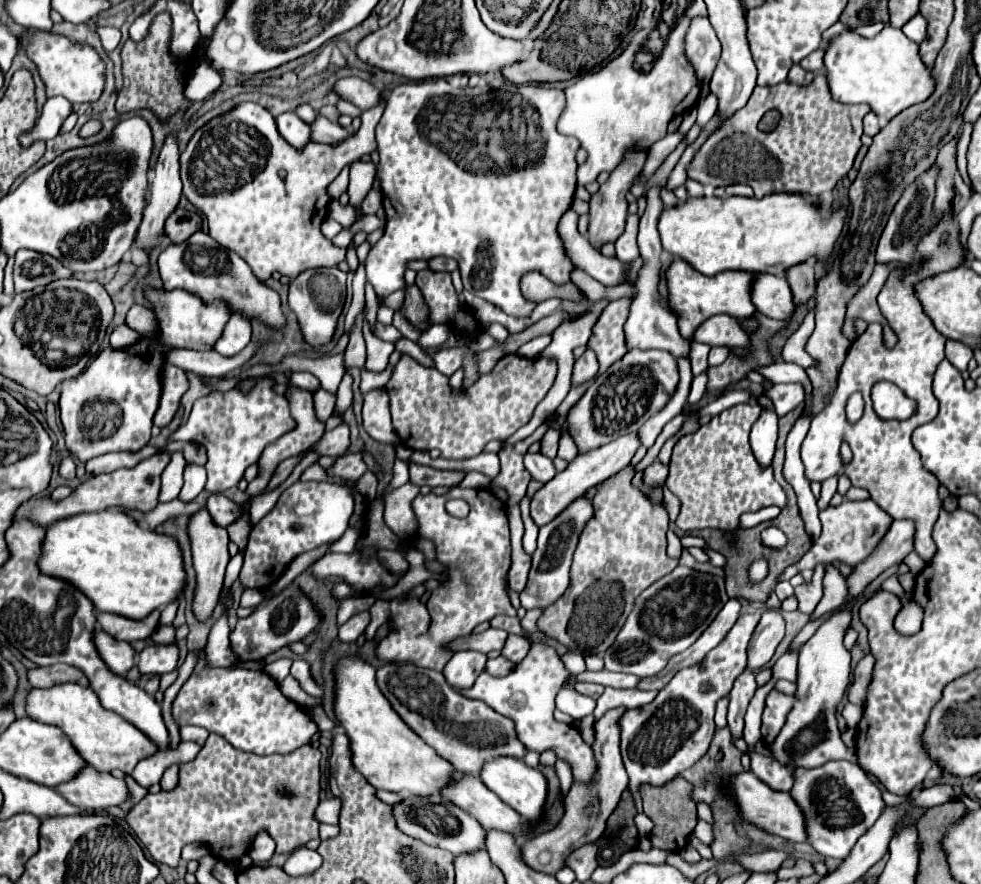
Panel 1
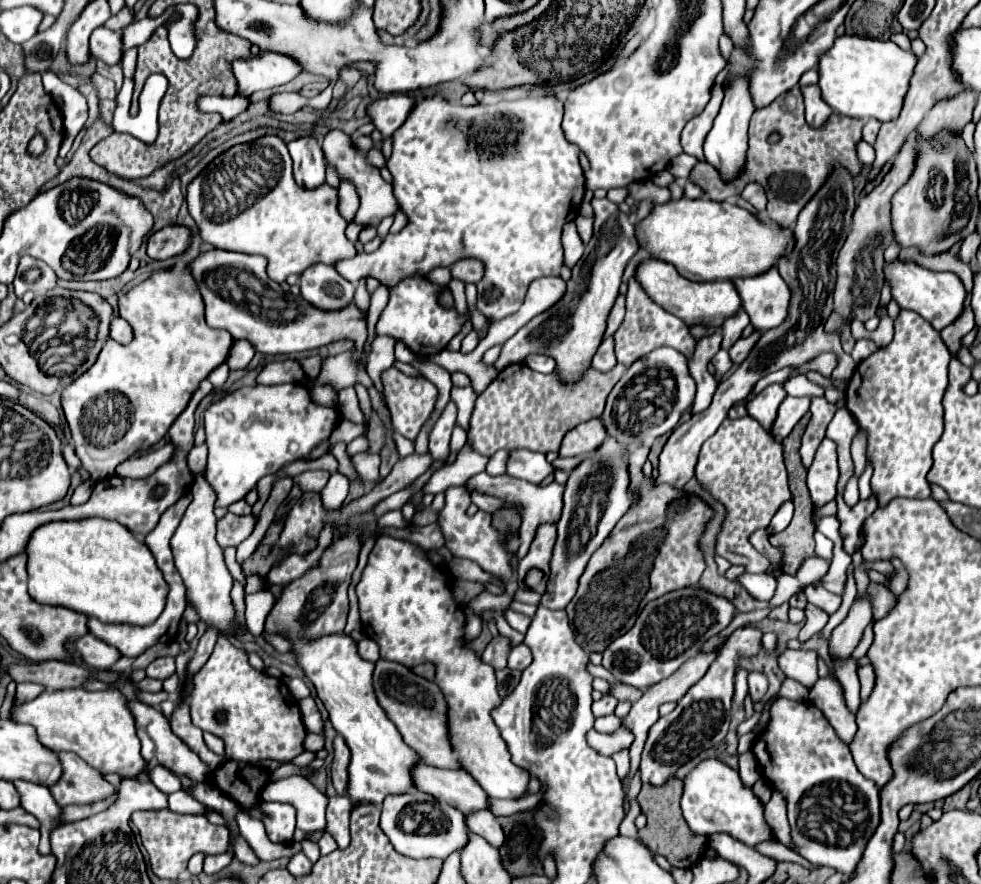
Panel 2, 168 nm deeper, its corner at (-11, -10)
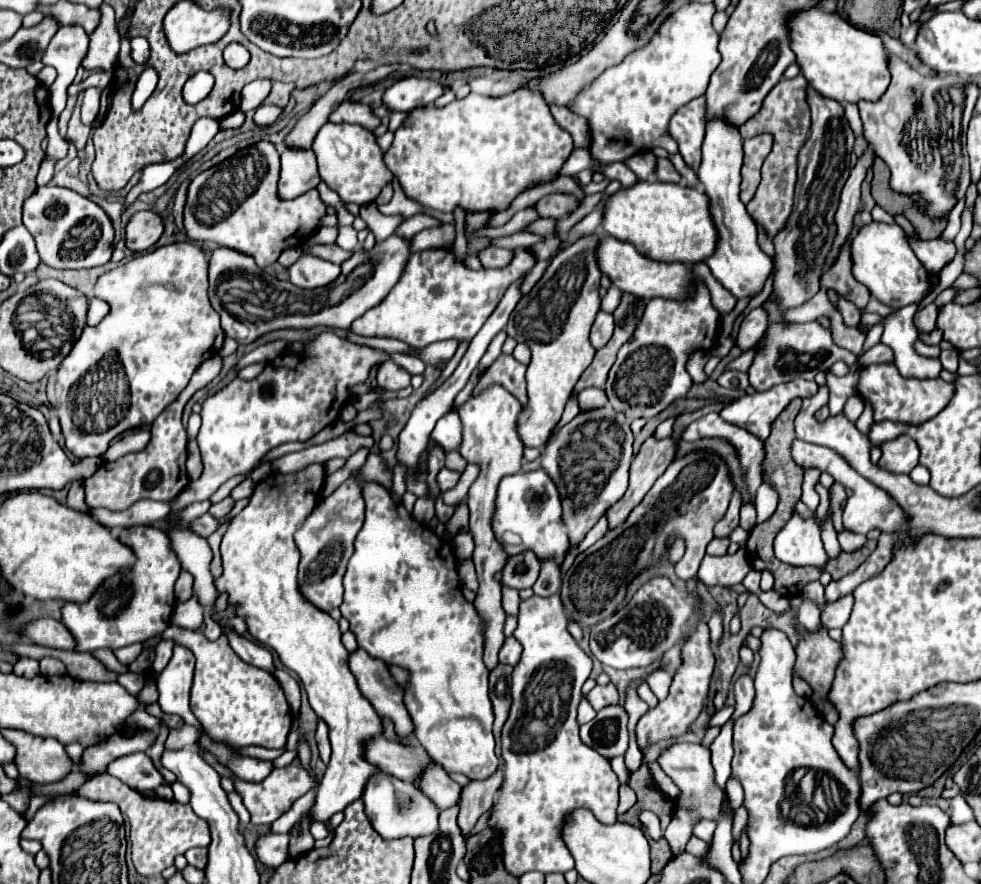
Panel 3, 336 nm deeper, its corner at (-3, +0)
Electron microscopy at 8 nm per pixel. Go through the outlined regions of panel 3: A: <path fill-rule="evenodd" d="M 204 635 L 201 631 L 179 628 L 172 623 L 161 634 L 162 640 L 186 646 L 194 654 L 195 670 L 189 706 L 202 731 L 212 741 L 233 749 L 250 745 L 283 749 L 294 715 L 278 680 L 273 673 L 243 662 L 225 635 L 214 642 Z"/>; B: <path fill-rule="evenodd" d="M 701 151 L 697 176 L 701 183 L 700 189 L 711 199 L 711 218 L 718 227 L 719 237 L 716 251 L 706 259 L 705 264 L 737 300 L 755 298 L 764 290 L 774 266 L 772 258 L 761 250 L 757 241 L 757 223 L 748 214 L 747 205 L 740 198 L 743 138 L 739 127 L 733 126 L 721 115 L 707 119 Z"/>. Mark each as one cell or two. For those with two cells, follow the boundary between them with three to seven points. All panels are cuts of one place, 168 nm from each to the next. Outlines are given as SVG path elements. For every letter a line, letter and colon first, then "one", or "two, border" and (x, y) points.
A: one
B: one

